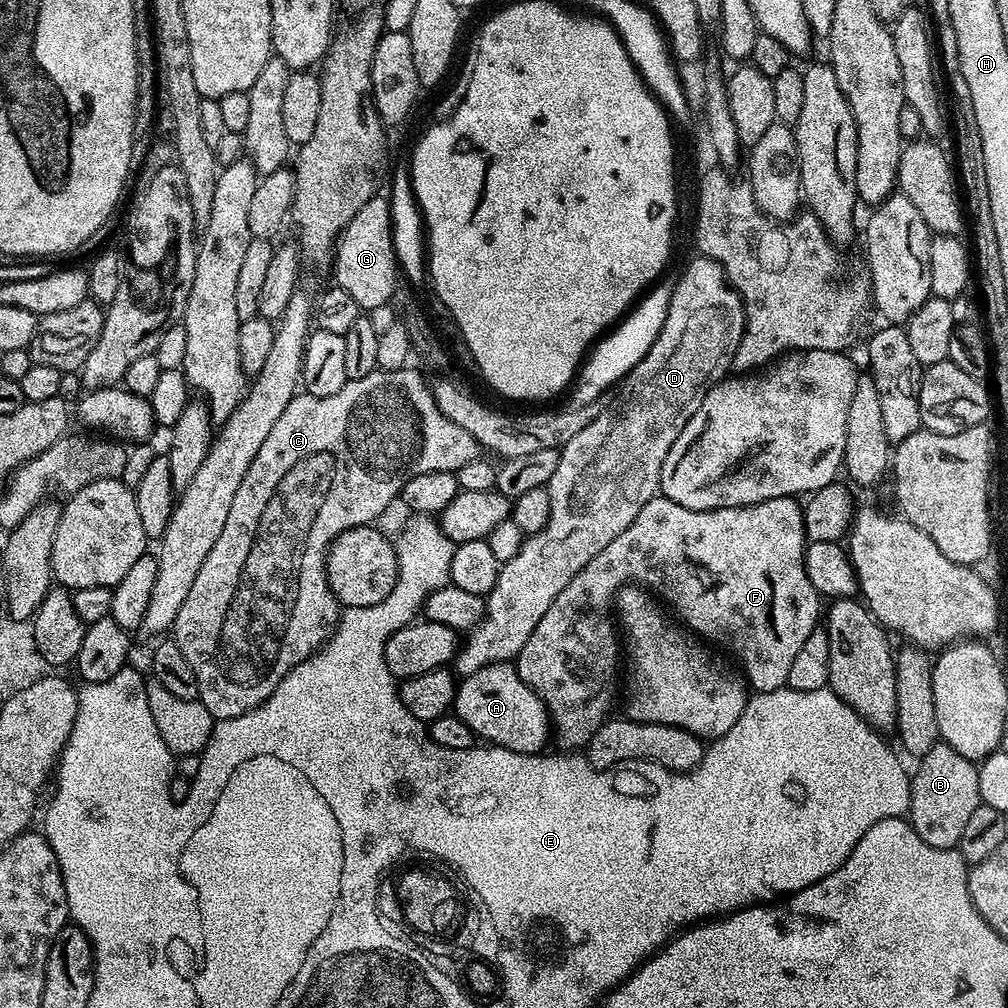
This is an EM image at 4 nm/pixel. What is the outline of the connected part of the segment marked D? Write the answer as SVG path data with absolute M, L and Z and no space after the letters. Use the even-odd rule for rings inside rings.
M701 255L695 259L685 266L680 281L677 279L673 283L666 322L662 322L662 330L658 338L654 338L654 346L650 346L646 358L642 358L642 362L638 362L638 366L624 377L616 401L613 399L608 409L594 418L586 430L574 434L574 438L559 449L556 469L546 485L550 494L550 518L542 530L525 539L514 558L501 563L498 582L494 582L494 590L486 597L486 615L467 633L468 641L465 644L463 641L457 651L454 668L461 677L491 664L515 661L530 634L534 634L534 626L542 622L542 614L550 610L550 602L570 586L574 574L578 574L578 570L582 570L582 566L586 566L586 562L599 552L606 550L606 546L610 546L610 542L614 542L614 538L618 538L618 534L638 518L638 510L642 510L642 506L660 492L662 462L666 462L670 446L674 446L686 422L694 418L698 406L702 406L702 398L706 398L708 391L729 375L738 342L744 333L744 304L728 283L718 262Z

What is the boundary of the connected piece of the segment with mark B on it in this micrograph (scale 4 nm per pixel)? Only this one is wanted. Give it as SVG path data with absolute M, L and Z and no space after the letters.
M938 742L924 756L919 757L916 768L916 776L911 777L912 805L906 813L912 829L926 842L935 848L956 848L962 838L962 830L966 830L966 822L970 822L974 810L981 806L980 791L978 790L977 765L967 760L958 750L954 750L949 744Z

